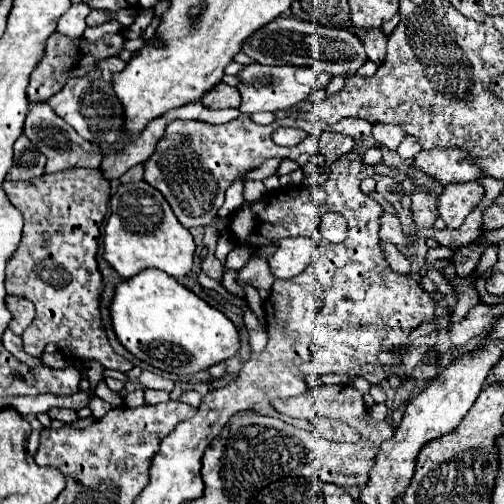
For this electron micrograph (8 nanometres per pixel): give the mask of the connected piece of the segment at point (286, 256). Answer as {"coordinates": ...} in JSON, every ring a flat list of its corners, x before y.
{"coordinates":[[298,236,298,238,282,238,276,242,276,252,268,258,270,270,276,278,288,280,304,270,308,262,318,256,318,248,314,240]]}

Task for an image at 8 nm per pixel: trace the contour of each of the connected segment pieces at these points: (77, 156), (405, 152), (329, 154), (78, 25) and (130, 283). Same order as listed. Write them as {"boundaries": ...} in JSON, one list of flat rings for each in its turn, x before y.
{"boundaries":[[[30,104,30,110,24,122,24,134,48,158,46,162,48,174,70,170,70,168,100,168,100,162,104,158,102,150,96,144,86,142,76,130,72,130,72,126,68,126,60,116,56,116,48,104]],[[408,136,402,140,402,144,400,144,400,148,398,148,398,154,400,154,402,158,414,158,418,152,420,152,418,142,416,142,414,138,408,138]],[[322,132,322,136,320,136,320,154,324,156,326,164,332,164,342,154,352,152,354,146,356,146,356,142,352,138,348,138,348,136,328,134,328,132]],[[72,4,68,12,62,14,58,20,58,32,68,34,68,36,82,36,86,30,86,16,90,14,88,4]],[[142,270,122,280,110,302,112,330,118,342,138,360,178,376,192,376,232,358,240,348,236,326,194,292,160,270]]]}

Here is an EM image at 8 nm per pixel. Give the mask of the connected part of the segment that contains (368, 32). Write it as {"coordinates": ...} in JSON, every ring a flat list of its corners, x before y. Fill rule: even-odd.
{"coordinates":[[346,24,344,28,350,30,352,34,360,36,360,42,364,44,364,50,366,50,366,54,372,62,376,62,376,64,384,62,388,36,382,32,382,28,358,28,358,26,352,26,352,24]]}

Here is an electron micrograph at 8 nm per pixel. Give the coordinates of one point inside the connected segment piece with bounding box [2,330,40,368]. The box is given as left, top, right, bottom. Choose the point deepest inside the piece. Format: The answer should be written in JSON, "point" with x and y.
{"point":[12,343]}

